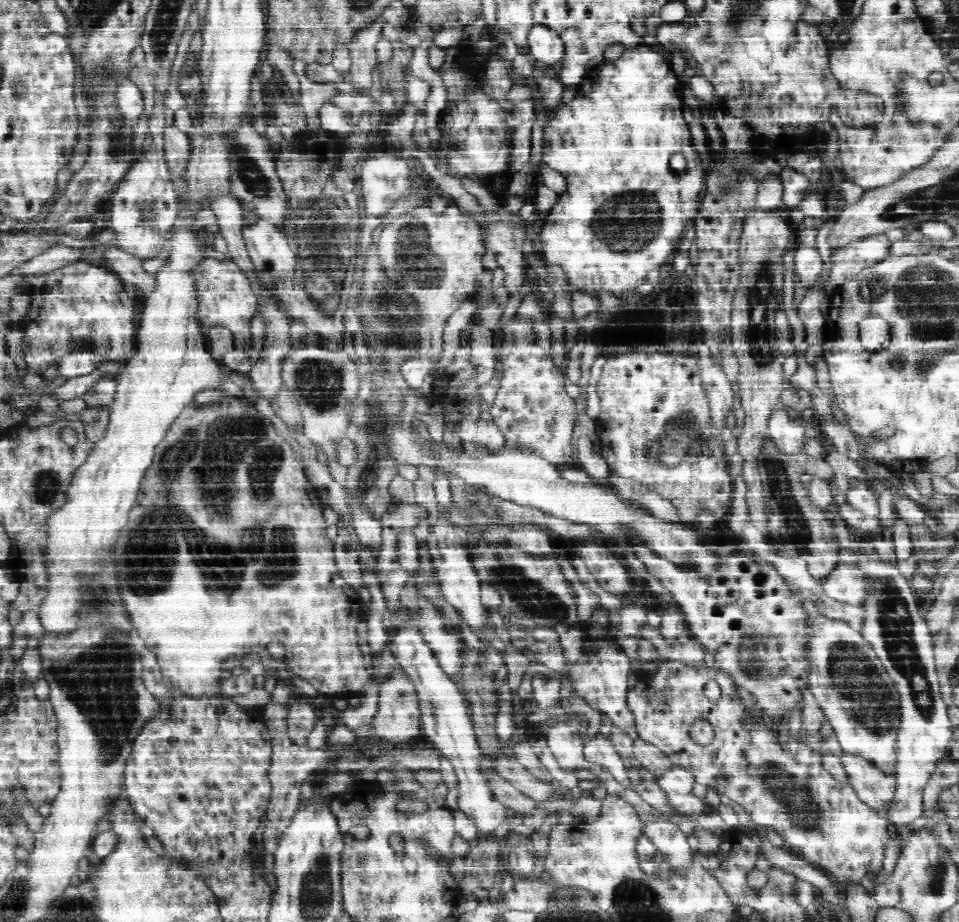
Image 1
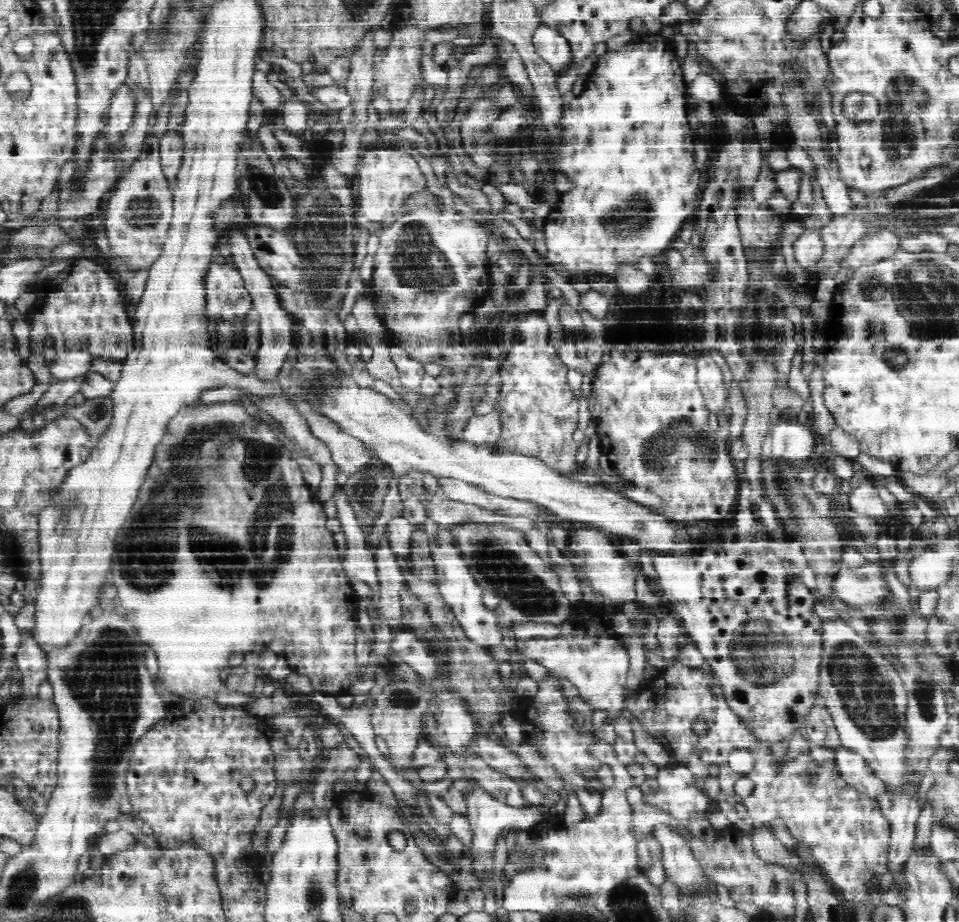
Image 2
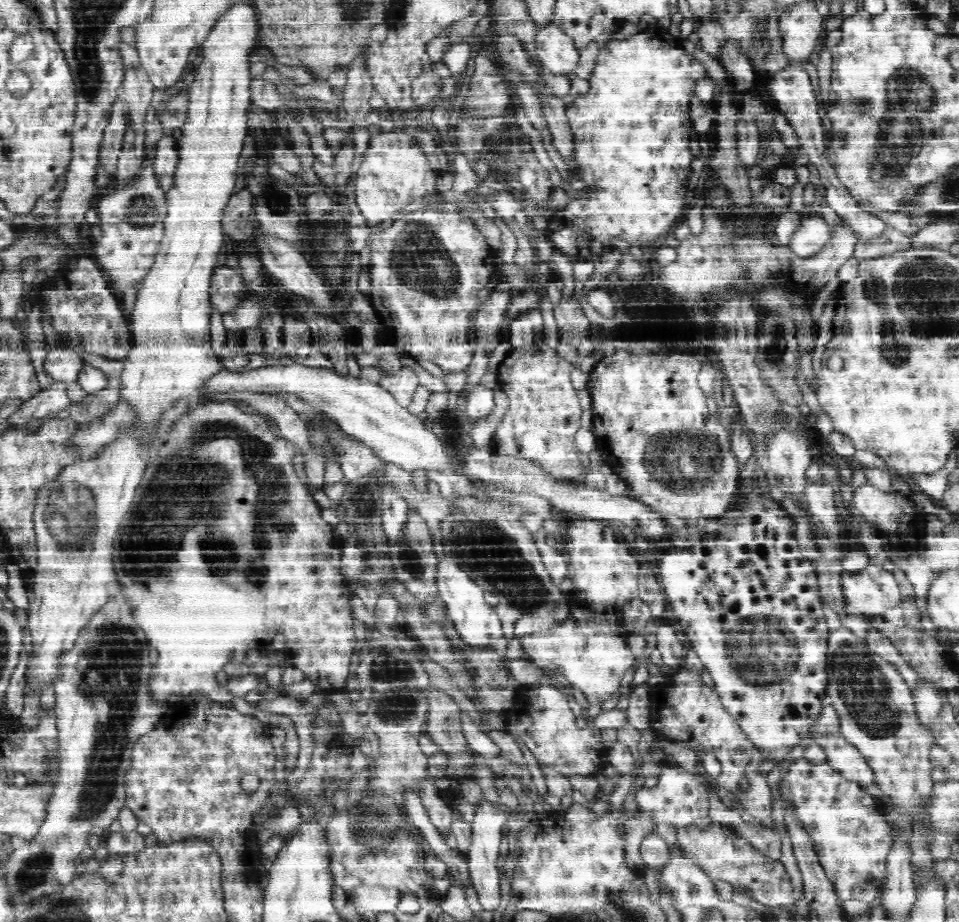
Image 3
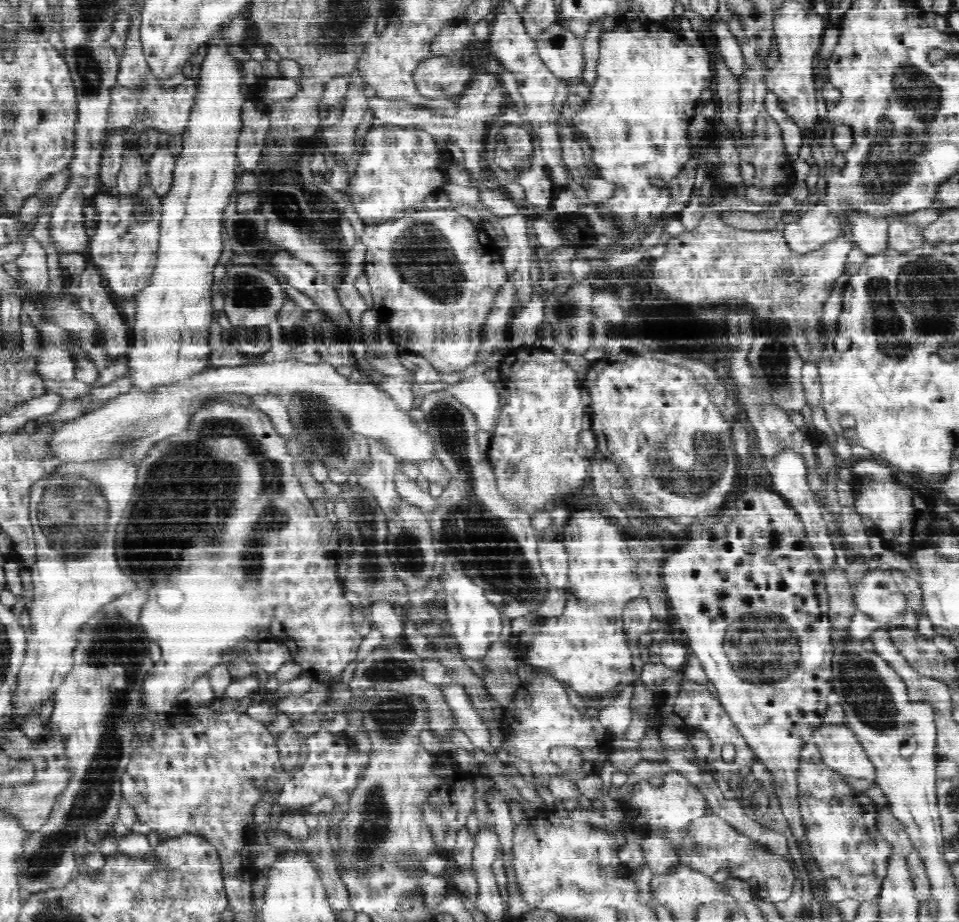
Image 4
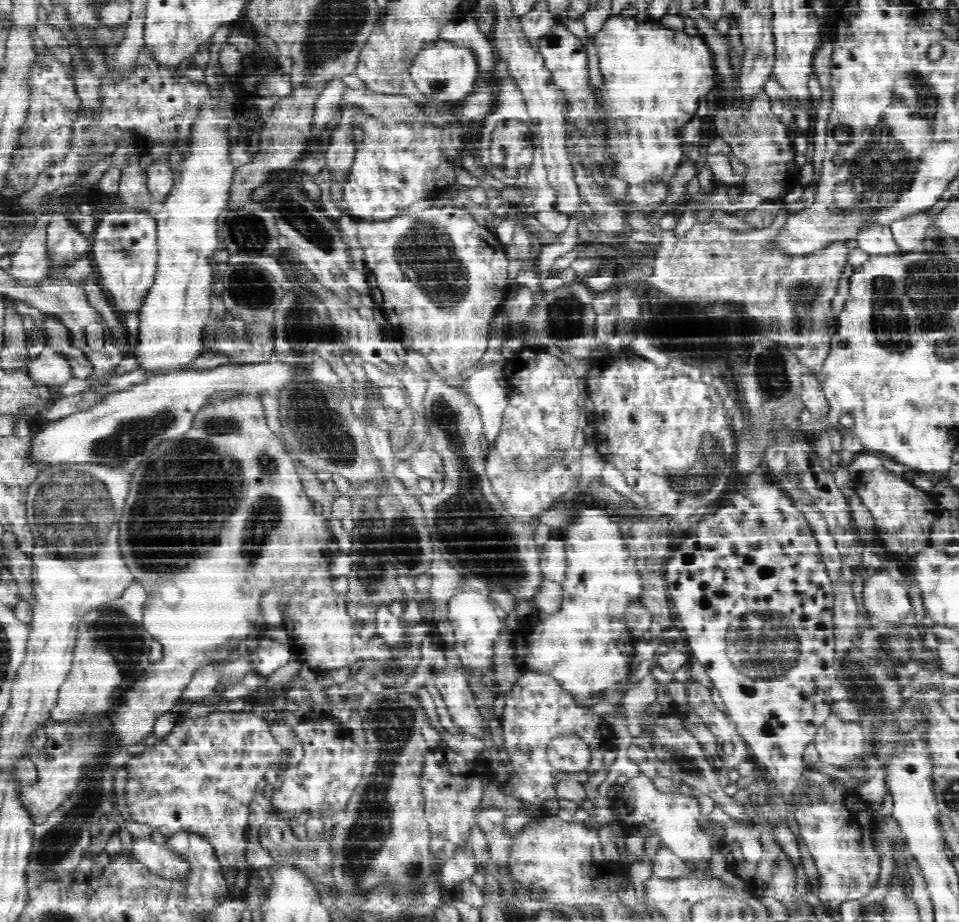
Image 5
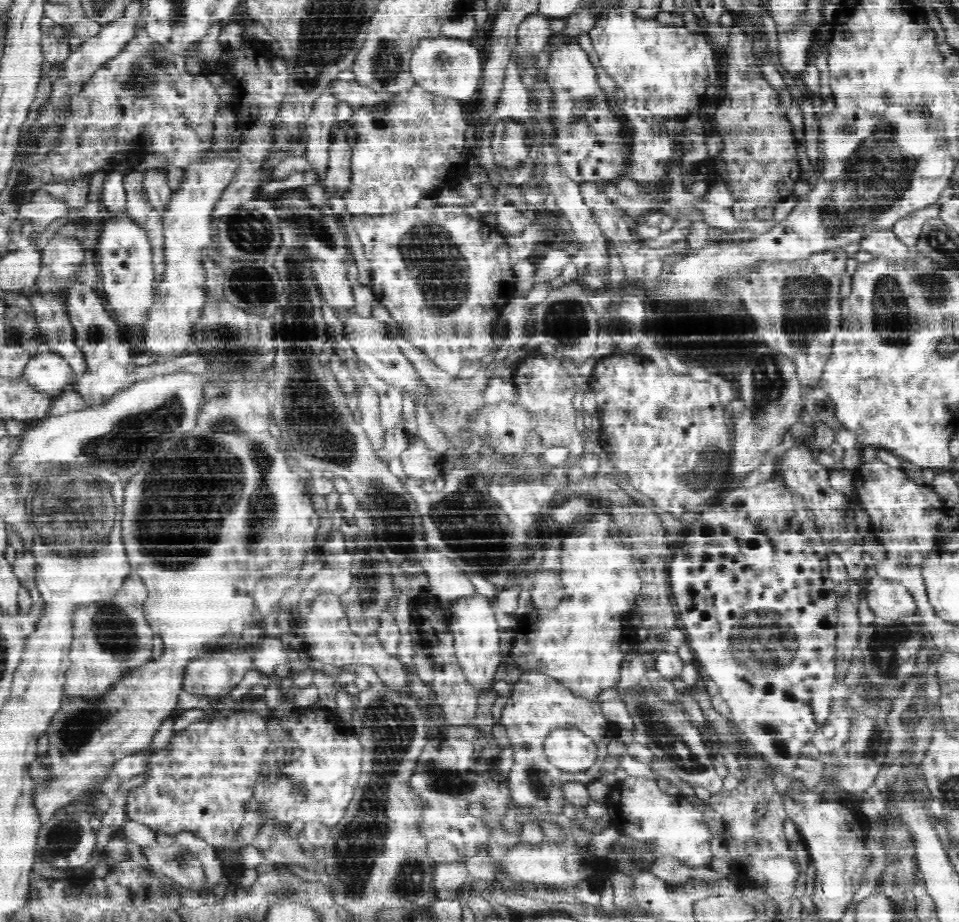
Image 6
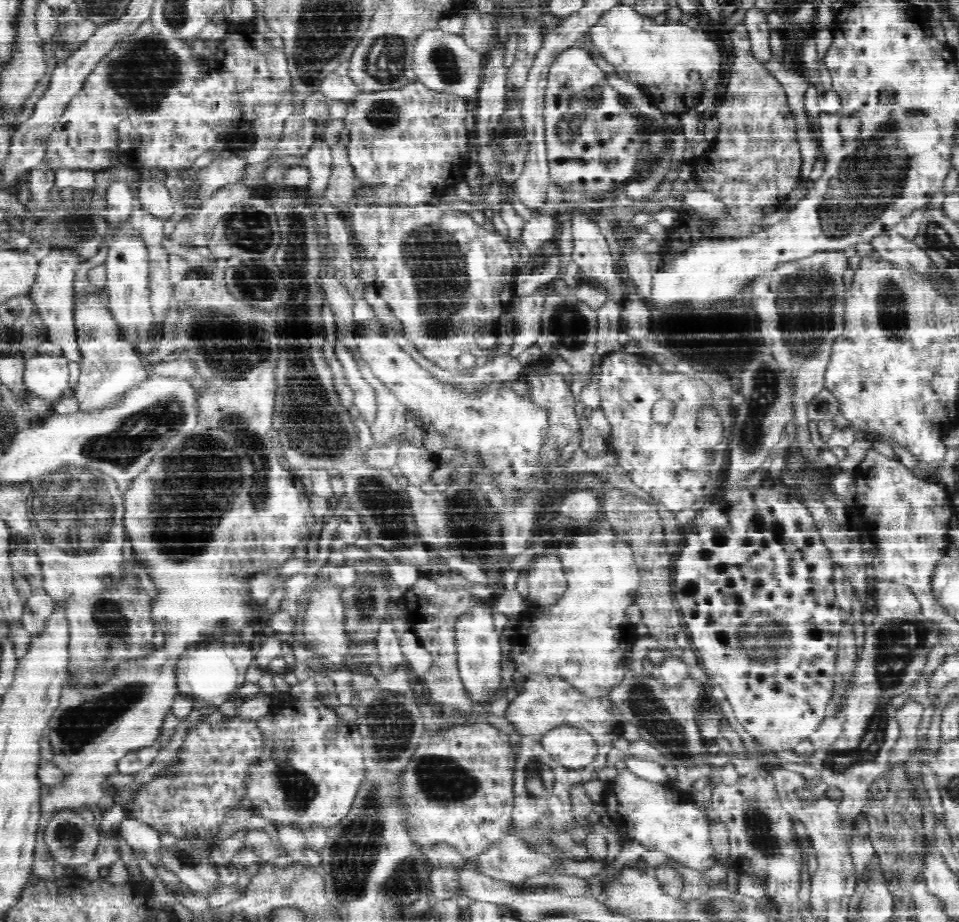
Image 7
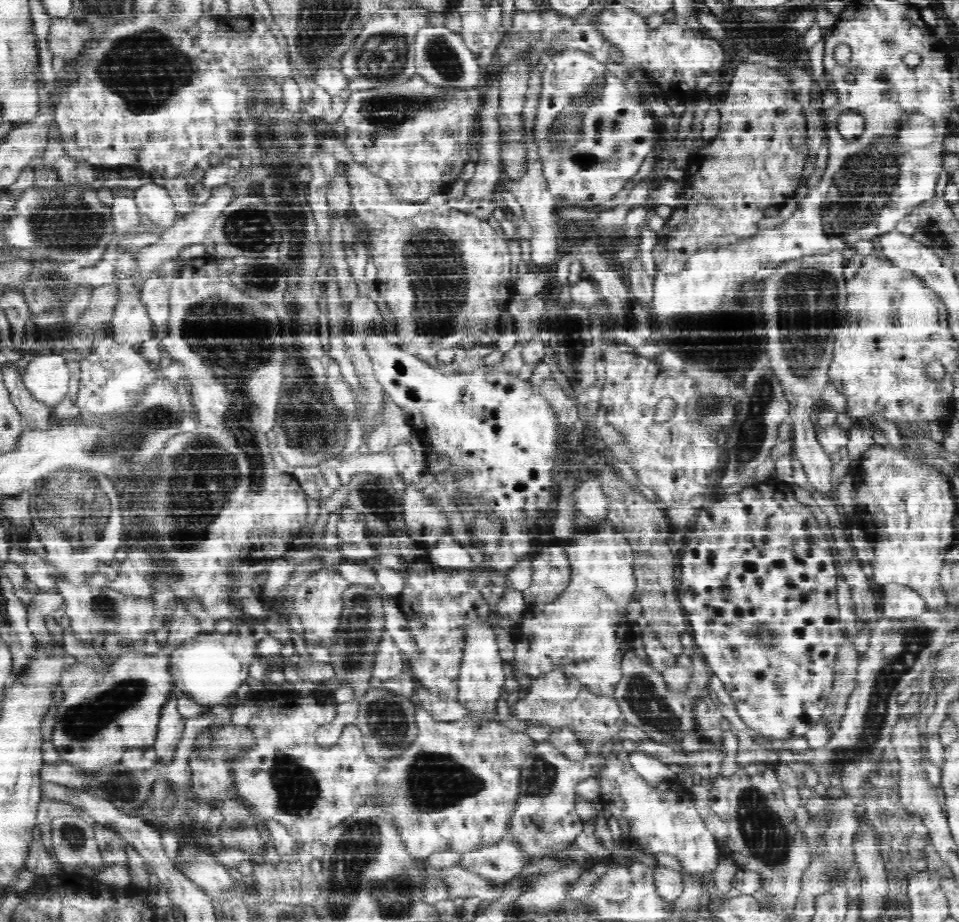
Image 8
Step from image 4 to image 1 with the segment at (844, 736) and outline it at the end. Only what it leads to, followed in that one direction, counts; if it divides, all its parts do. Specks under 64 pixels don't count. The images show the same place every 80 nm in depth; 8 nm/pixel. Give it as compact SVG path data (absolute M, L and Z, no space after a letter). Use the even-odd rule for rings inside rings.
M844 752L840 760L848 776L848 784L866 804L872 804L872 808L885 816L884 806L892 800L896 786L894 779L888 778L882 771L876 772L876 768L872 768L873 764L868 764L868 760L864 760L862 756Z

